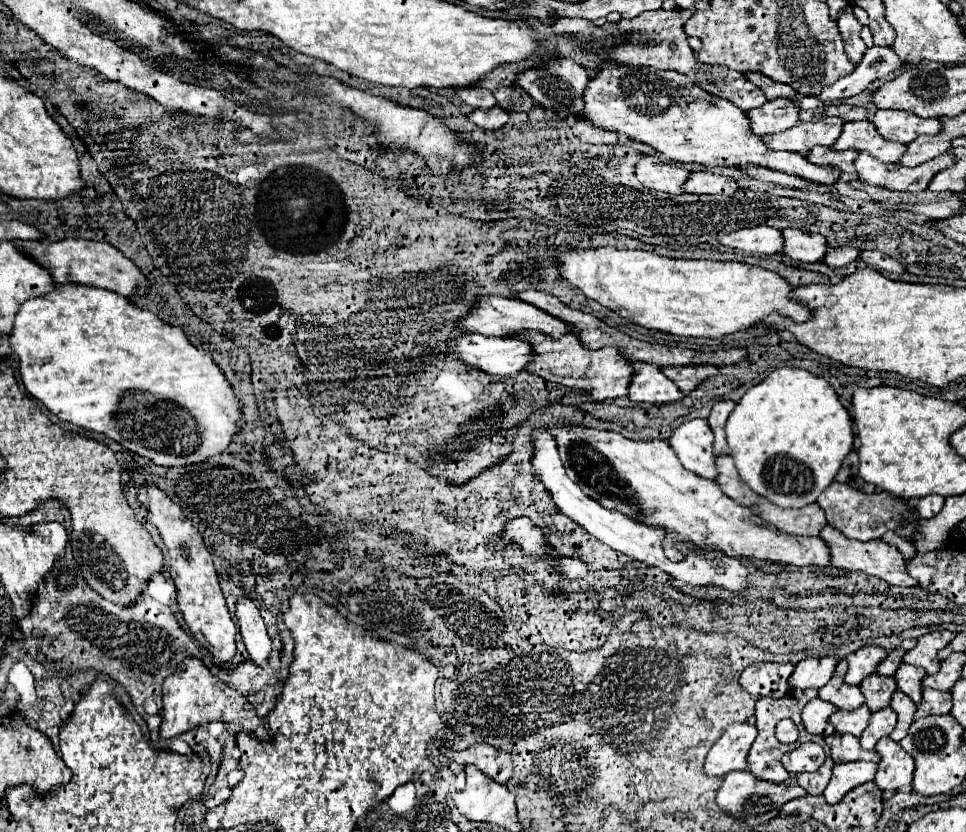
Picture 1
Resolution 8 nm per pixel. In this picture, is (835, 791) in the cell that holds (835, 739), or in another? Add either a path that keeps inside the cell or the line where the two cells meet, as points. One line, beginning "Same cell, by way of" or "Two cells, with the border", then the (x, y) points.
Two cells, with the border (835, 764), (843, 764), (846, 762), (855, 761), (870, 761), (878, 763)

